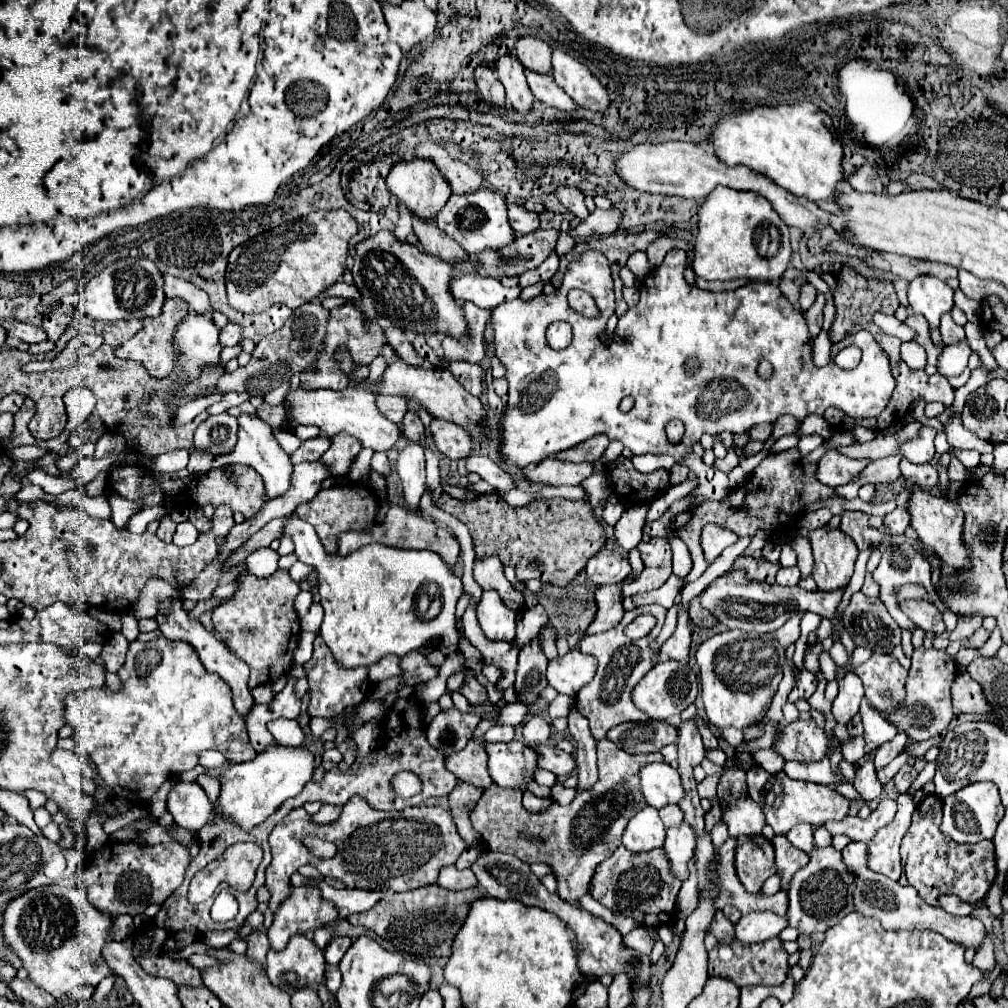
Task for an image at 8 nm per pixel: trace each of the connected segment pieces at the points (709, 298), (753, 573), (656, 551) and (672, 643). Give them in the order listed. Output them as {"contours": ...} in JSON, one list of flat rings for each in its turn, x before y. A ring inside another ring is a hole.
{"contours":[[[586,251,580,255,580,259,572,261,562,287,554,295,538,295,530,301,518,297,514,301,500,303,492,311,494,355,506,367,506,381,510,385,502,437,502,457,508,463,528,467,596,435,608,435,610,441,624,443,624,447,628,447,634,455,672,455,676,463,680,463,692,453,694,443,698,443,704,433,716,435,728,431,740,435,756,425,774,423,784,413,792,413,802,423,808,415,824,415,830,405,838,405,854,419,878,417,886,409,896,381,890,373,890,363,884,349,874,341,874,337,870,337,870,333,858,331,850,337,850,345,862,349,862,361,856,369,844,371,836,363,816,367,812,359,812,335,808,331,804,313,792,307,778,285,748,283,734,291,712,293,702,291,696,285,690,287,690,283,684,279,684,271,686,251,668,251,662,265,652,269,644,279,638,305,628,309,626,317,618,321,616,331,610,335,606,333,606,323,614,313,614,291,610,265,598,251],[570,289,582,289,592,295,602,315,598,319,586,319,576,313,566,299],[554,321,566,321,572,325,574,337,564,351,554,351,546,343,546,329],[614,335,628,337,630,343,618,345],[758,359,766,359,774,365,774,377,770,381,758,377],[626,395,634,397,634,407,628,413,622,413,620,401],[672,419,680,419,686,427,684,439,676,447,666,439,666,425]],[[738,557,734,561,734,567,744,567,748,571,750,579,758,579,758,581,768,581,774,583,778,569,782,567,780,563,770,563,766,559,756,561,754,557]],[[650,539,648,543,640,541,638,549,642,553,644,571,638,579,634,579,622,589,624,597,658,589,672,575,672,549,668,547,666,539]],[[682,613,678,617,678,627,674,635,661,646,660,653,676,661,688,661,690,658,690,647,692,638,692,625,688,619,688,613]]]}

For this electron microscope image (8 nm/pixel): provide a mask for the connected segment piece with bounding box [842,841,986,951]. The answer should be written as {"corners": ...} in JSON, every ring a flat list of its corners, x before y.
{"corners":[[852,841,842,849,842,861,846,869,856,877,856,889,858,889,858,903,854,903,854,909,860,915,874,917,882,923,884,929,934,929,942,933,946,939,956,941,960,945,966,945,966,949,974,947,980,949,986,929,976,917,954,917,946,913,940,907,932,907,926,901,922,901,914,887,902,887,898,881,888,879,886,875,878,875,872,869,868,869,868,845,862,841]]}

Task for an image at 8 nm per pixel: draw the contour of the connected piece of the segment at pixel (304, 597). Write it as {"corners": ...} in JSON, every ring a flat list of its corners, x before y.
{"corners":[[300,591,298,597,296,597,296,601,294,601,296,613,298,613,300,617,304,617,306,611,308,611,308,607,310,607,310,603,312,603,312,593,310,593,310,591]]}

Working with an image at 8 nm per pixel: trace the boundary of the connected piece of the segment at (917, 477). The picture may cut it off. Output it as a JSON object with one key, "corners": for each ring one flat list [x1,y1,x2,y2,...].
{"corners":[[902,459,900,463,900,471,906,479,910,479,916,487,926,487,932,489,934,485,938,485,938,469,930,463,926,465,914,465,908,459]]}

